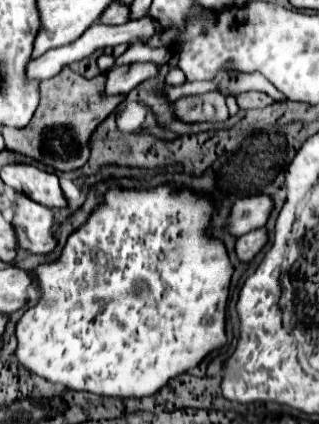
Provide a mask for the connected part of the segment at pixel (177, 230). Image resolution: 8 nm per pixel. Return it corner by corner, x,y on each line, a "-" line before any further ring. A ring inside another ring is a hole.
164,183
152,189
120,189
110,187
104,193
104,201
94,207
88,221
70,233
60,259
54,263
42,263
34,269
34,277
42,289
42,297
34,307
28,307
24,315
16,323
16,359
18,363
36,373
50,383
60,383
74,391
88,391
106,397
148,397
160,391
170,379
186,373
196,367
208,353
220,349
226,343
226,303
228,303
228,287
234,273
234,265
230,263
228,251
224,243
210,235
210,221
214,213
214,201
210,195
196,193
190,189
178,189
174,183

